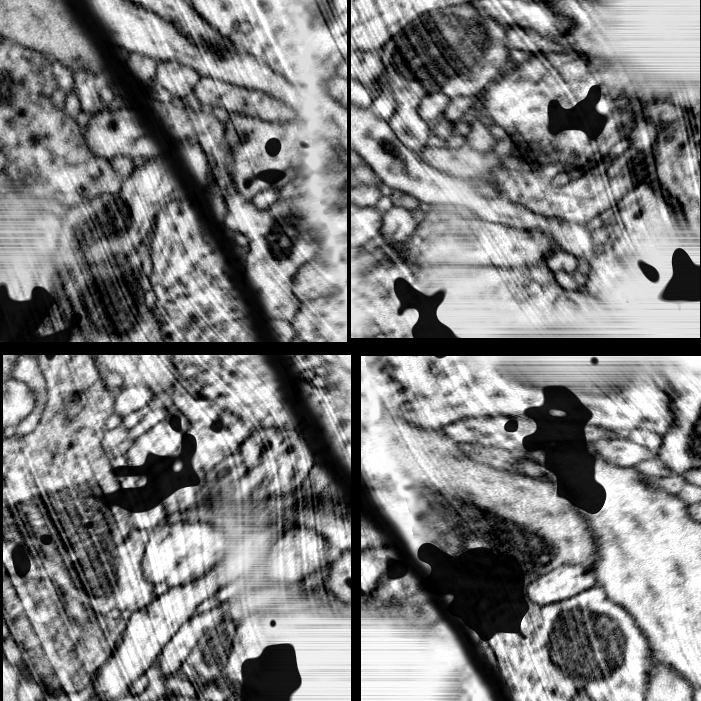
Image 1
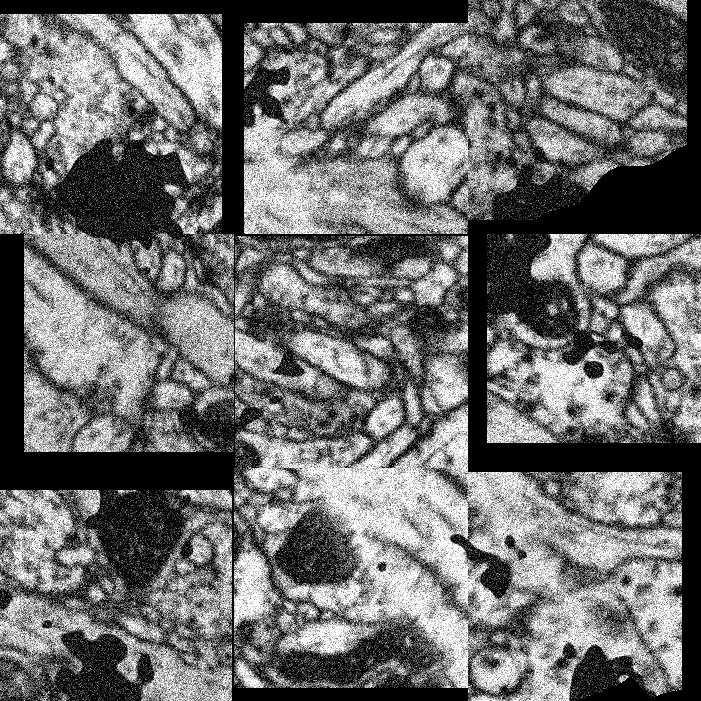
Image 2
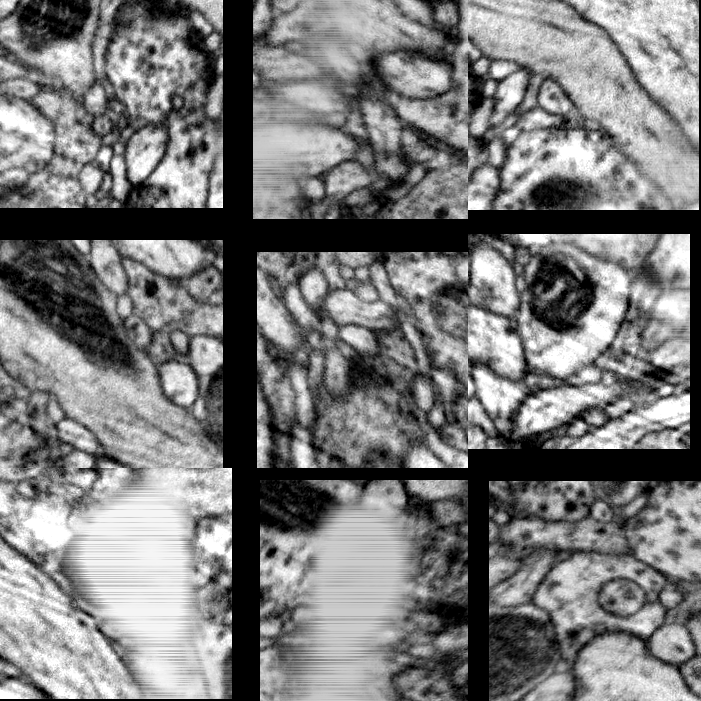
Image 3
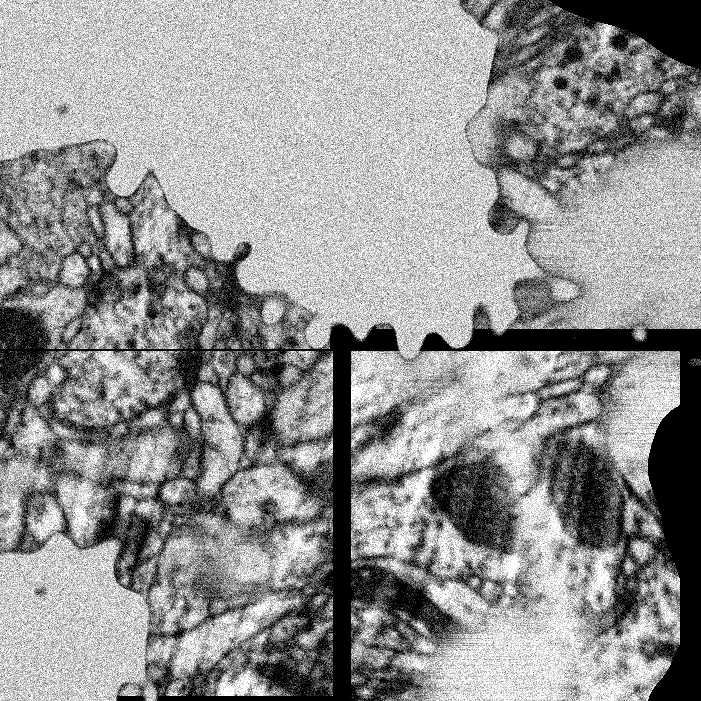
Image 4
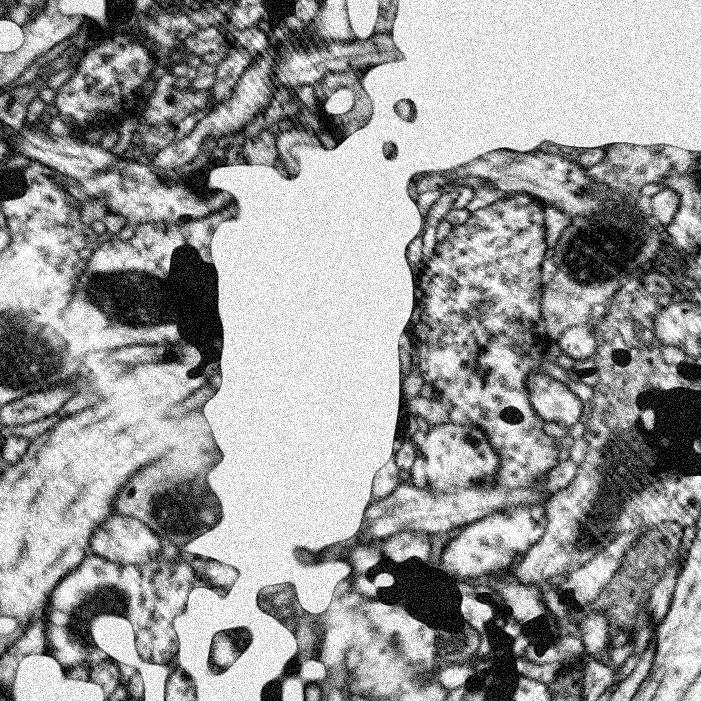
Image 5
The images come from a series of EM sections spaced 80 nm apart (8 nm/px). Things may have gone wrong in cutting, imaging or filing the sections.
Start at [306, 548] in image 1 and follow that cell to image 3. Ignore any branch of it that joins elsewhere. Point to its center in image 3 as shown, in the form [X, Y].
[495, 284]

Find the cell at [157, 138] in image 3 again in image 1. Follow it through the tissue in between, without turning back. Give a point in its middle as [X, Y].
[159, 443]

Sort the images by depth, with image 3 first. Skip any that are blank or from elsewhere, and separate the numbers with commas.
3, 2, 4, 5, 1

